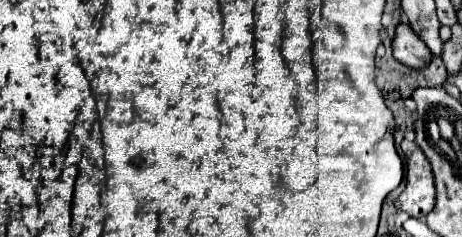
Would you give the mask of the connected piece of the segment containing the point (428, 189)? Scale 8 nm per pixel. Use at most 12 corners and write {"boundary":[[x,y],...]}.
{"boundary":[[402,141],[406,189],[398,207],[424,219],[434,207],[430,161],[414,141]]}

